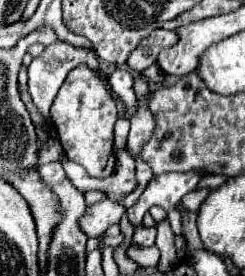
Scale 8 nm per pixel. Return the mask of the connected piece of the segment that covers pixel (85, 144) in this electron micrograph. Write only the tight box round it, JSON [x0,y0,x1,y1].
[50,64,118,178]

